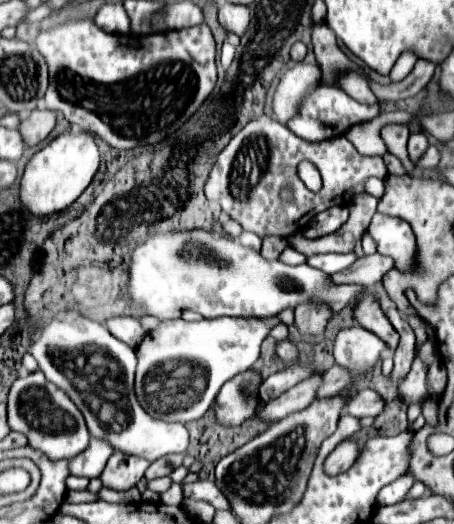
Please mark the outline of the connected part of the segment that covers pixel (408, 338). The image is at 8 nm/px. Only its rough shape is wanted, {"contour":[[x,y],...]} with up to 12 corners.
{"contour":[[392,306],[384,314],[400,334],[394,370],[388,376],[398,388],[408,374],[416,338],[410,324]]}

